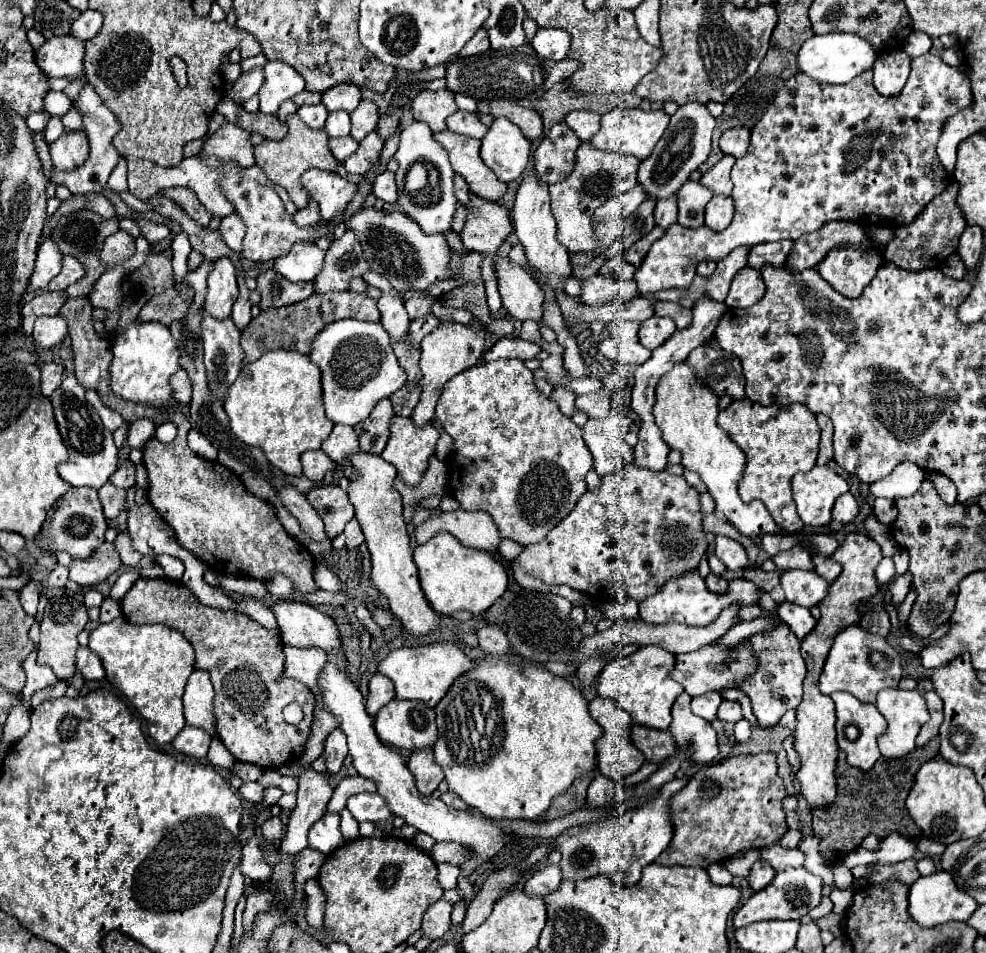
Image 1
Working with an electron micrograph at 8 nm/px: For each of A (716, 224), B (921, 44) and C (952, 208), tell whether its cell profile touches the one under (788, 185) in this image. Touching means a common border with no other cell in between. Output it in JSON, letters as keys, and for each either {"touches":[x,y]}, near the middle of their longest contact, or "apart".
{"A":{"touches":[728,224]},"B":{"touches":[921,55]},"C":{"touches":[925,207]}}

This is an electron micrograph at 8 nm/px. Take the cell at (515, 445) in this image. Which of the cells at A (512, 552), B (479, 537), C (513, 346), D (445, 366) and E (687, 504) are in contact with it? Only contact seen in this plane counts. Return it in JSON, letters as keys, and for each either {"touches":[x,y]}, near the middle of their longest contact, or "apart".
{"A":{"touches":[513,541]},"B":{"touches":[486,513]},"C":{"touches":[505,358]},"D":{"touches":[446,383]},"E":{"touches":[558,523]}}

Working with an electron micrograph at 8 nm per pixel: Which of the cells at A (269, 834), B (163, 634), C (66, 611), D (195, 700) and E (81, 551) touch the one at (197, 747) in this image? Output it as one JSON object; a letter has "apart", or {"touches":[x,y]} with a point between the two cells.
{"A":"apart","B":{"touches":[177,733]},"C":"apart","D":{"touches":[201,727]},"E":"apart"}

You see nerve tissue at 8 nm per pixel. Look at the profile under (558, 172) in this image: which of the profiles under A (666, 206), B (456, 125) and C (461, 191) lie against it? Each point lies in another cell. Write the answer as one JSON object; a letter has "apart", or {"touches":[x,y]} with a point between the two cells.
{"A":"apart","B":"apart","C":"apart"}

